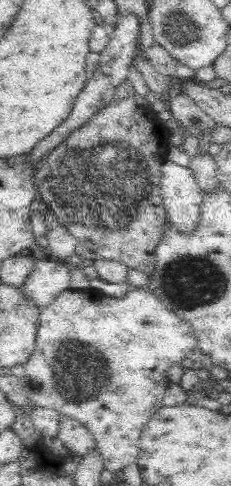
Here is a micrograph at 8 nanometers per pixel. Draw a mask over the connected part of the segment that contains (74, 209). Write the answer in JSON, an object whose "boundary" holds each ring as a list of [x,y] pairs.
{"boundary":[[[129,79],[114,88],[108,105],[93,113],[86,124],[73,130],[51,152],[35,164],[35,181],[38,198],[44,209],[57,215],[57,219],[77,239],[75,254],[83,259],[114,260],[151,276],[156,268],[154,248],[161,240],[167,211],[160,187],[160,166],[166,160],[170,131],[151,108],[135,103],[135,89]]]}

